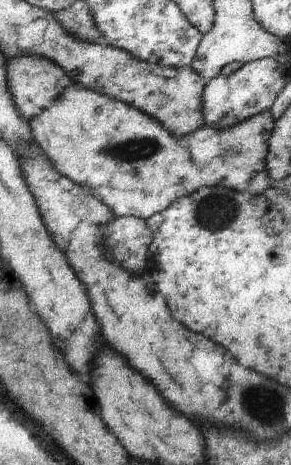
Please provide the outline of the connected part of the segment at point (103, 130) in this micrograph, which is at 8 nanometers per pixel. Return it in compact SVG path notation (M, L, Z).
M76 83L66 87L51 105L40 110L35 117L26 120L32 140L62 176L82 185L84 190L92 191L115 217L132 215L141 219L156 212L161 213L176 198L192 194L200 187L222 187L250 194L260 194L266 190L271 180L266 172L264 159L273 121L269 111L264 111L228 129L202 126L190 134L176 138L147 114Z

